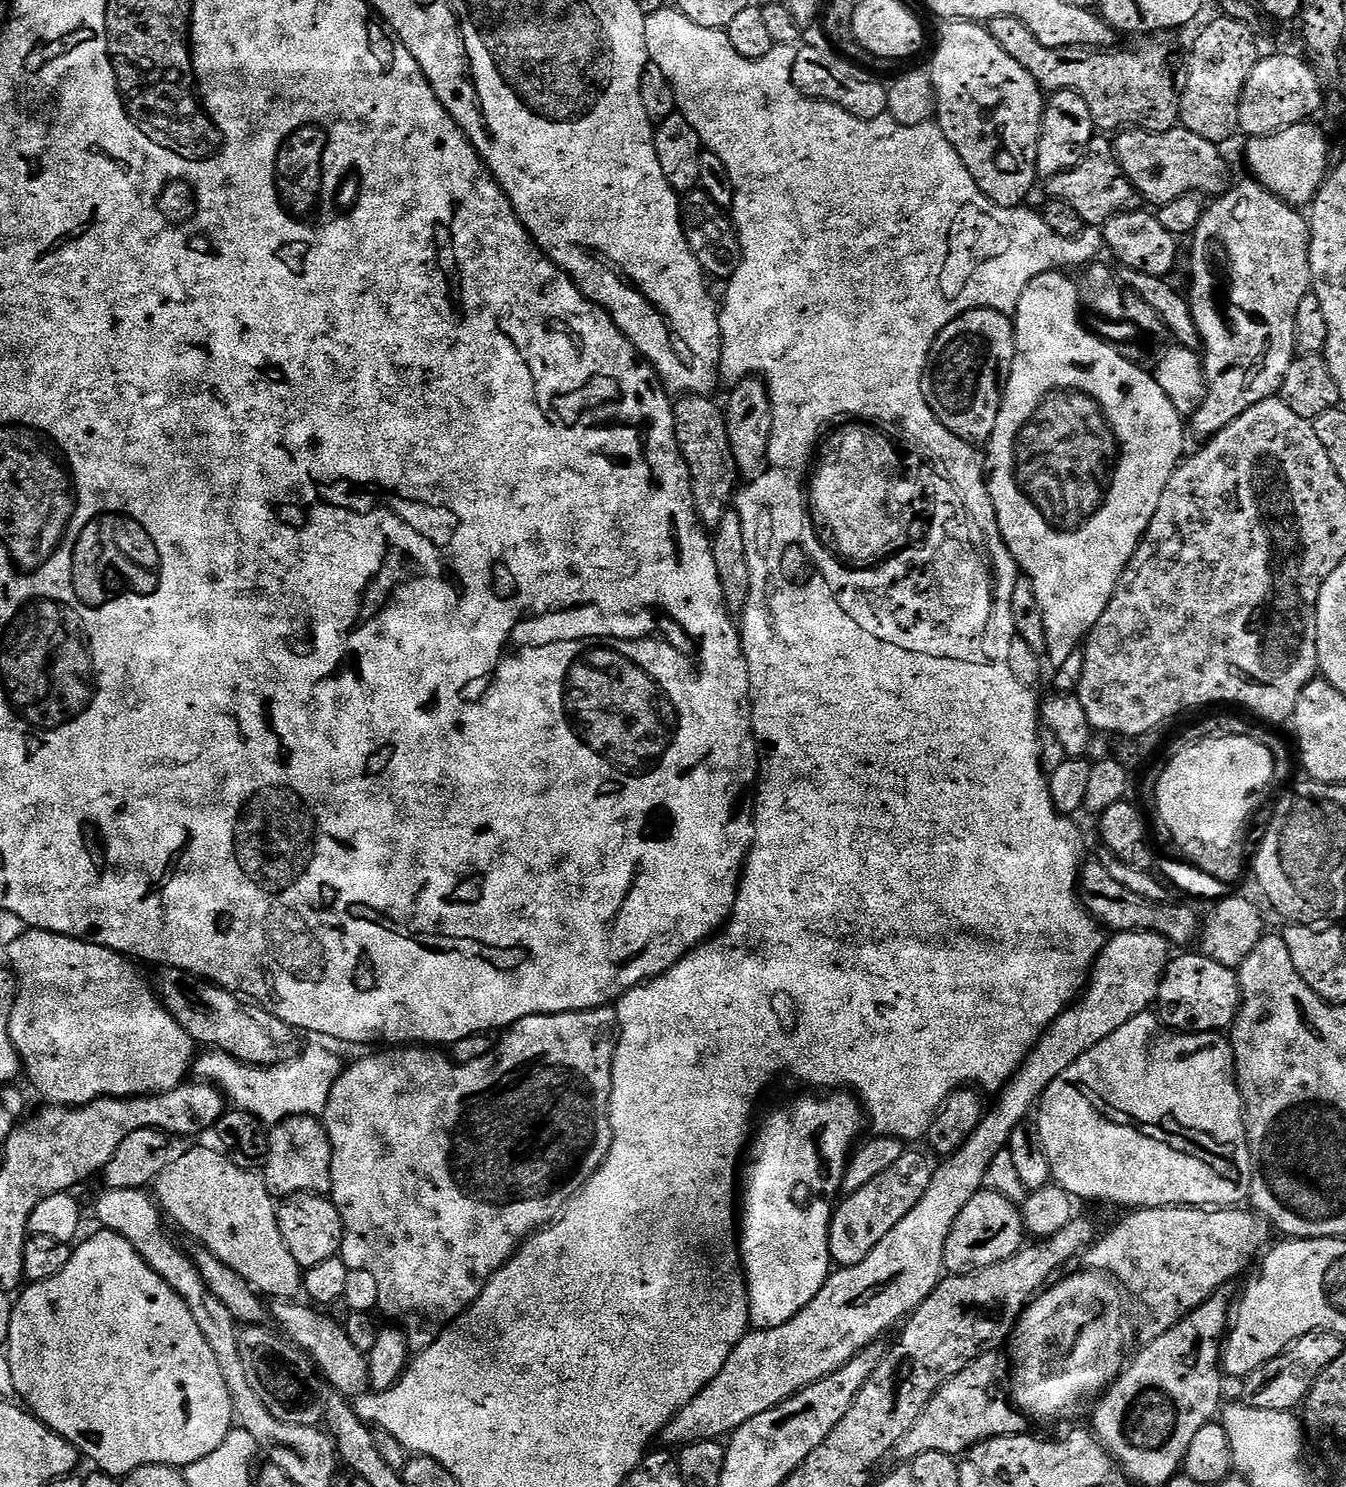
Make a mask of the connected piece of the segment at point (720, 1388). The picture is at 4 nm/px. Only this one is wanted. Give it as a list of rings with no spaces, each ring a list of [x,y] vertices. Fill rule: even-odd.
[[[1157,932],[1115,933],[1092,963],[1092,971],[1088,973],[1082,995],[1069,1004],[1063,1014],[1057,1020],[1053,1020],[1052,1025],[1032,1045],[1032,1049],[1028,1051],[1011,1080],[999,1089],[995,1097],[996,1105],[985,1111],[964,1145],[951,1156],[943,1157],[939,1161],[940,1164],[935,1165],[930,1186],[926,1186],[926,1194],[922,1194],[922,1198],[910,1210],[910,1214],[906,1214],[906,1218],[902,1218],[902,1222],[898,1222],[898,1226],[894,1226],[894,1230],[890,1230],[890,1234],[886,1234],[886,1238],[882,1238],[882,1242],[878,1242],[878,1246],[874,1246],[874,1250],[870,1250],[870,1254],[866,1254],[862,1262],[833,1271],[822,1290],[818,1290],[815,1298],[798,1315],[790,1318],[790,1322],[777,1328],[749,1331],[747,1336],[739,1340],[720,1372],[692,1400],[683,1404],[665,1425],[662,1439],[664,1438],[668,1444],[683,1446],[699,1440],[720,1440],[727,1437],[746,1422],[750,1422],[750,1418],[778,1406],[806,1386],[826,1378],[831,1372],[850,1362],[850,1358],[854,1358],[876,1342],[887,1328],[895,1329],[901,1321],[911,1316],[913,1310],[934,1291],[941,1279],[944,1272],[944,1246],[954,1218],[958,1218],[962,1206],[966,1206],[966,1202],[970,1202],[970,1198],[974,1198],[974,1194],[981,1191],[991,1160],[998,1151],[1007,1149],[1011,1132],[1021,1122],[1028,1120],[1028,1111],[1030,1116],[1050,1082],[1054,1082],[1054,1078],[1058,1078],[1062,1070],[1066,1070],[1082,1054],[1089,1052],[1095,1044],[1114,1034],[1118,1026],[1130,1022],[1130,1018],[1153,1007],[1156,991],[1160,988],[1160,978],[1164,975],[1169,959],[1170,945]]]

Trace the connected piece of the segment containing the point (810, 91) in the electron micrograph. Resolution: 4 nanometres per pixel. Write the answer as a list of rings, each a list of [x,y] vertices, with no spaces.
[[[806,44],[796,48],[792,67],[792,81],[803,96],[808,100],[821,100],[833,104],[846,110],[846,114],[854,114],[854,118],[863,120],[873,120],[887,113],[888,84],[885,81],[882,82],[878,77],[871,76],[868,70],[857,66],[851,59],[835,51],[827,52],[824,48],[815,48],[812,44]]]

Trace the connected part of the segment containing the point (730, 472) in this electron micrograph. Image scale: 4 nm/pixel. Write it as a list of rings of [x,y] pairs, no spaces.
[[[684,394],[672,406],[676,441],[690,470],[696,516],[708,530],[714,530],[718,522],[722,522],[722,514],[730,511],[730,505],[738,492],[738,473],[734,454],[730,450],[730,434],[726,430],[724,408],[714,401],[712,396]]]

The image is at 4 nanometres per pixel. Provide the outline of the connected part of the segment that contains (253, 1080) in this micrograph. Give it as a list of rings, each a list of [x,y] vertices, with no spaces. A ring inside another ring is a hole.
[[[308,1048],[300,1053],[297,1051],[291,1058],[267,1066],[244,1064],[225,1052],[201,1052],[204,1053],[201,1056],[199,1053],[194,1060],[195,1075],[205,1082],[215,1084],[224,1093],[229,1105],[239,1111],[254,1114],[265,1126],[281,1124],[290,1116],[323,1117],[330,1090],[342,1071],[339,1058],[328,1048]]]

